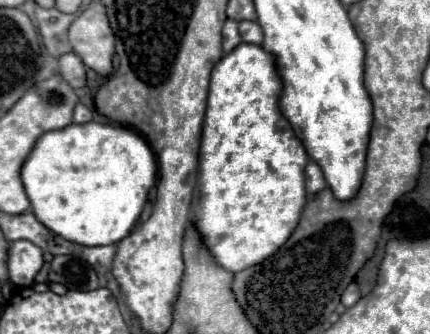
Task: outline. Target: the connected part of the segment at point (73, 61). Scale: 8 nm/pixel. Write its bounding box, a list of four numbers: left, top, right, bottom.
[59,54,87,88]

